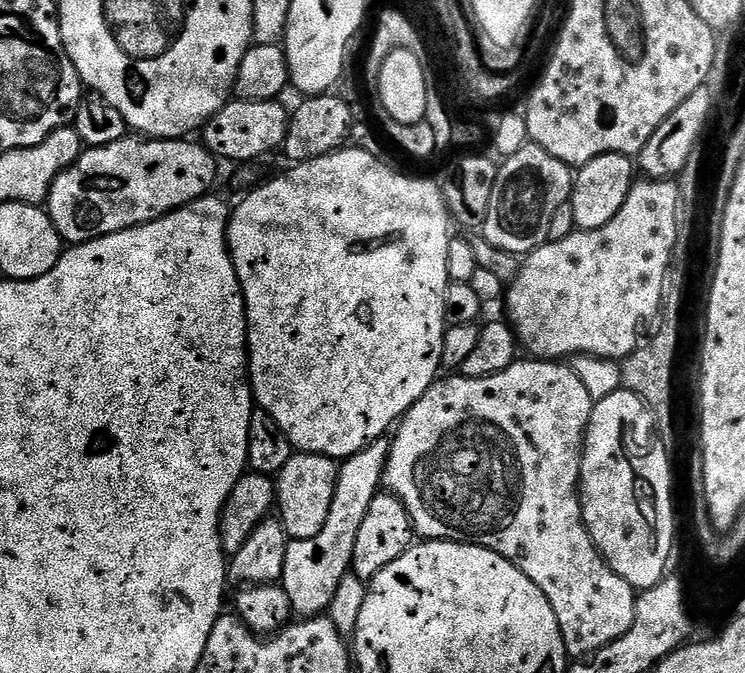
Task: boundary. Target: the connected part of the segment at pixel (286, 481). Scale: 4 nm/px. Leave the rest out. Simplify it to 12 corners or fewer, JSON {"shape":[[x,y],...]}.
{"shape":[[296,452],[274,483],[289,540],[326,526],[337,461]]}

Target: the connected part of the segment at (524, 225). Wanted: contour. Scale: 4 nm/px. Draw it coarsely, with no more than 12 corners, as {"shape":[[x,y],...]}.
{"shape":[[527,142],[496,169],[482,239],[547,244],[573,169]]}

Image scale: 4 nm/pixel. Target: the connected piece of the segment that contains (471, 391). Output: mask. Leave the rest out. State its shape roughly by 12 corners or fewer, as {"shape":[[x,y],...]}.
{"shape":[[567,363],[440,378],[383,487],[424,540],[514,562],[569,657],[638,592],[579,493],[594,407]]}

